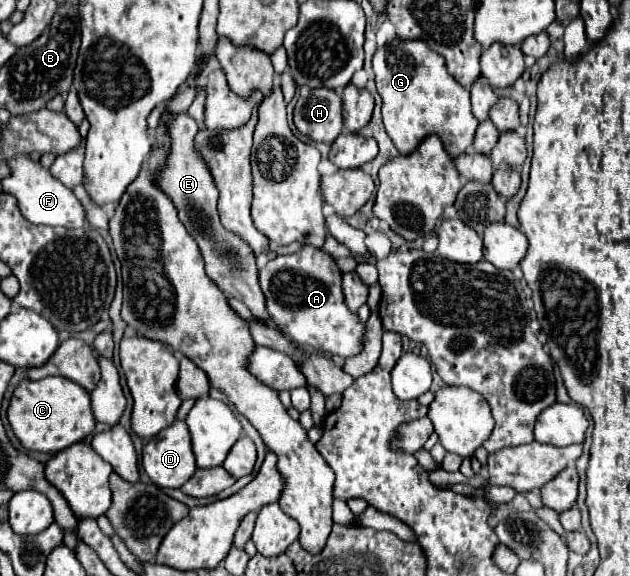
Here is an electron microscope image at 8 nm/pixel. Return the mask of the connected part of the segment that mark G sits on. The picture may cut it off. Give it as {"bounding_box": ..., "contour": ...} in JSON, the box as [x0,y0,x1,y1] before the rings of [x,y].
{"bounding_box":[373,36,479,158],"contour":[[[395,36],[389,44],[375,50],[373,70],[375,70],[377,92],[383,98],[383,124],[385,124],[387,134],[391,136],[393,144],[397,146],[399,154],[409,154],[429,134],[439,134],[439,138],[441,138],[441,142],[443,142],[443,146],[451,158],[459,156],[461,152],[465,152],[471,146],[471,140],[475,136],[475,128],[479,122],[471,114],[469,90],[463,88],[457,80],[453,80],[453,76],[445,68],[443,56],[433,52],[427,46],[427,42],[423,42],[423,40],[401,40]]]}

